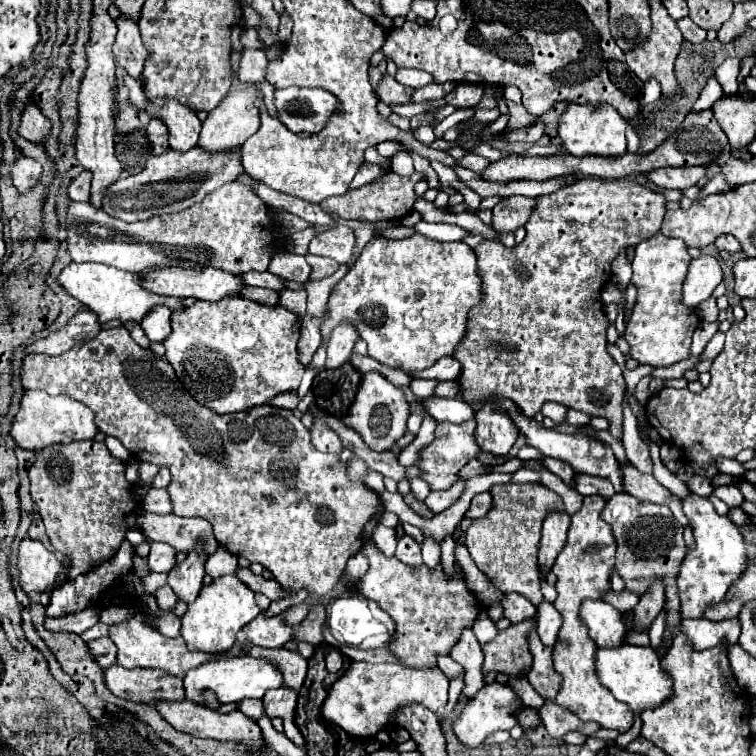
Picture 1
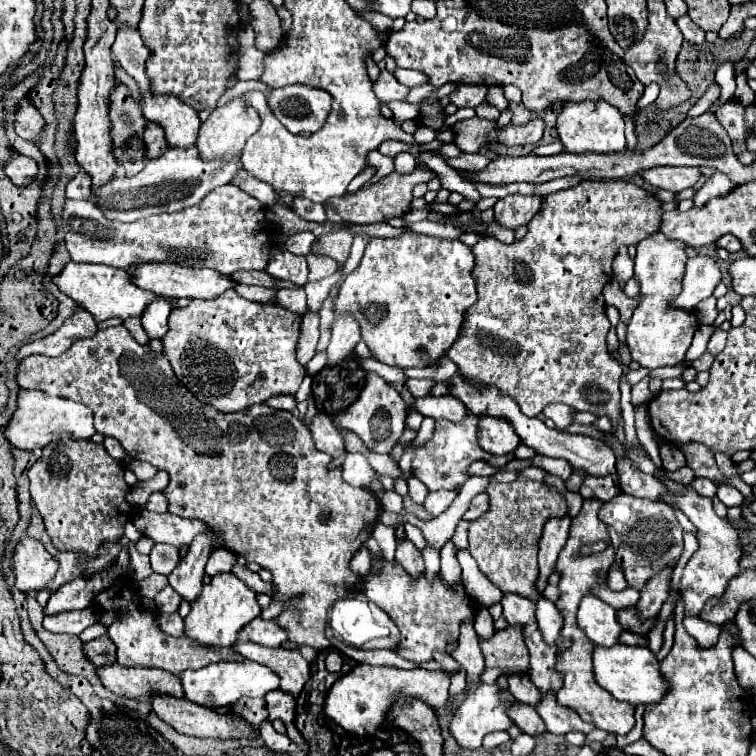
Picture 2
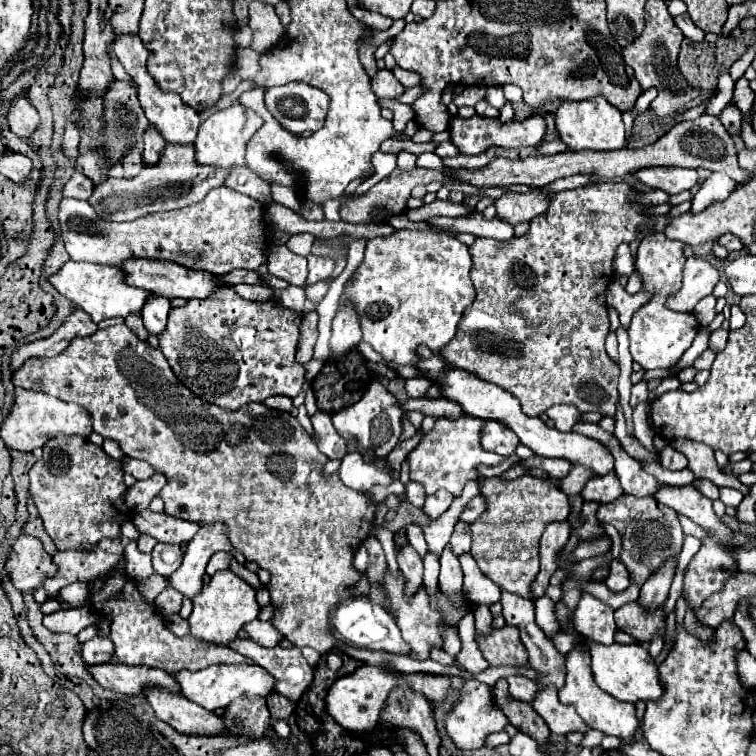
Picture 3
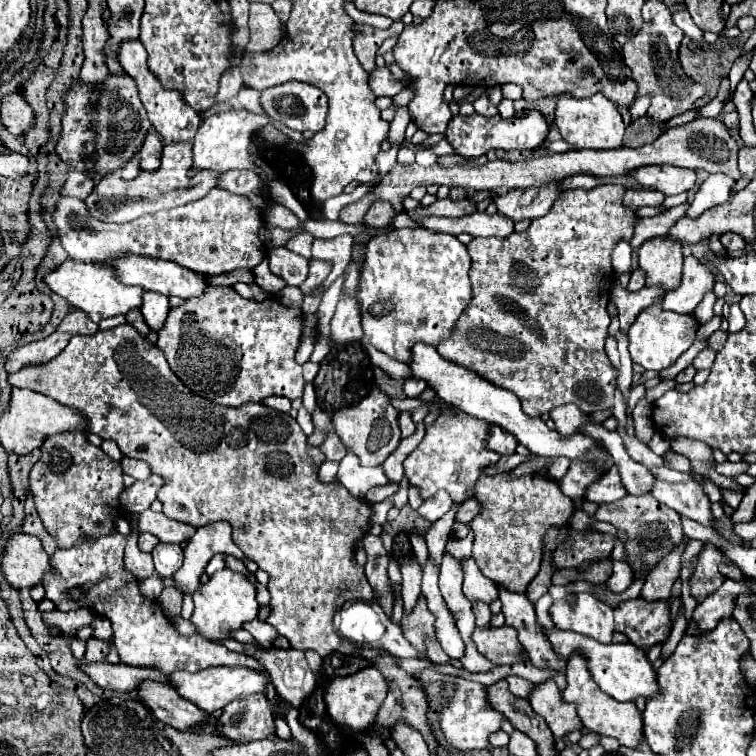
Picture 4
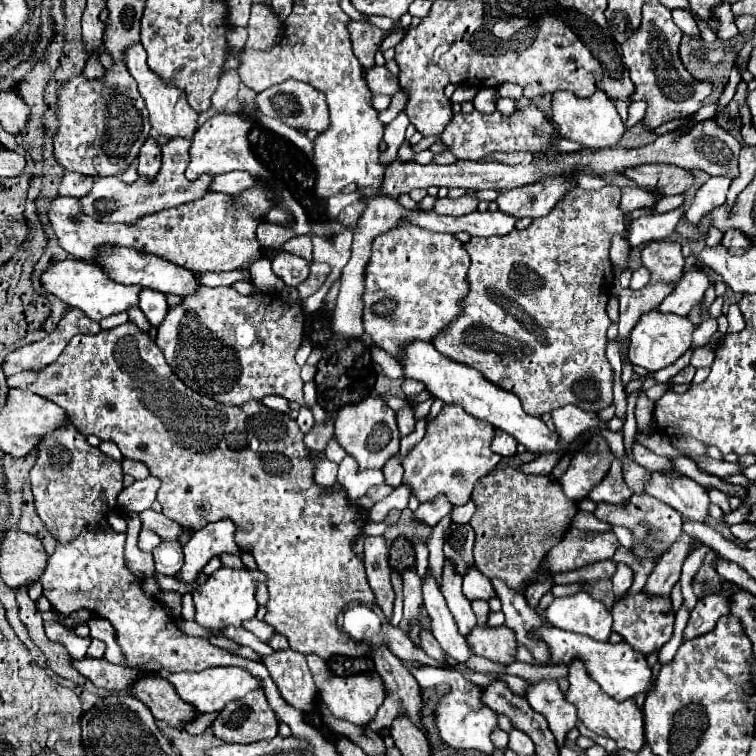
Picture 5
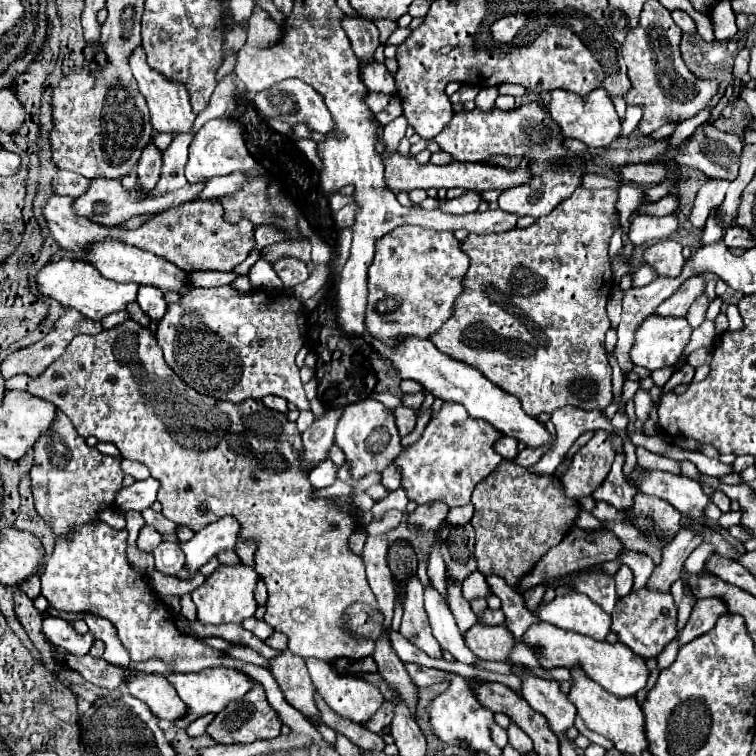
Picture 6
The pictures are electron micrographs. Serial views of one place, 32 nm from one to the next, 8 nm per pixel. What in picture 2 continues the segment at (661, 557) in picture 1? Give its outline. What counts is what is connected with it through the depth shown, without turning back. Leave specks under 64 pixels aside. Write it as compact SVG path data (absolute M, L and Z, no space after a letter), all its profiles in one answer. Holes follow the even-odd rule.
M616 496L614 500L606 502L598 518L604 524L614 526L618 532L622 544L616 552L616 562L622 566L624 576L628 580L628 586L640 590L644 584L656 576L656 572L662 572L664 568L674 568L680 554L682 554L682 526L678 524L674 516L674 508L656 500L642 500L636 496Z

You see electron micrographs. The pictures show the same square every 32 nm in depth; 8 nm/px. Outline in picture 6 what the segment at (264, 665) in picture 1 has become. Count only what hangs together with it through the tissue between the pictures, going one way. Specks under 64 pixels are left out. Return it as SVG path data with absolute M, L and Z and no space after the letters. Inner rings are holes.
M224 666L202 668L200 672L172 672L166 678L176 688L182 702L186 704L186 714L174 722L182 730L186 730L200 716L218 714L230 702L240 700L240 696L244 696L248 692L248 688L252 688L252 680L246 674L242 674L242 672L234 670L234 668L224 668Z

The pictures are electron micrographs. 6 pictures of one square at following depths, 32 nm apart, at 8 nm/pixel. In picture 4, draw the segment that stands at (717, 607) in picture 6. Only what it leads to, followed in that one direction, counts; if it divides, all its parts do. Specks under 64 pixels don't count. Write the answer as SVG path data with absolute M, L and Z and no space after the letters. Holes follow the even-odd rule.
M726 580L716 592L706 596L706 600L702 600L694 608L694 614L692 614L692 620L688 622L686 634L696 636L696 634L714 630L720 618L732 616L734 600L740 594L754 594L754 592L750 592L750 588L746 584L736 584L736 580Z

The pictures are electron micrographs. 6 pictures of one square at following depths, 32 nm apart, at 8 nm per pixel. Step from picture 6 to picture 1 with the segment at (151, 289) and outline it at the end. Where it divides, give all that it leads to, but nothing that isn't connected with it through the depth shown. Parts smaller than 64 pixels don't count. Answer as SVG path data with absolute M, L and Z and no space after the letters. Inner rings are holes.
M166 304L154 306L140 322L150 342L164 342L164 336L170 332L170 308Z

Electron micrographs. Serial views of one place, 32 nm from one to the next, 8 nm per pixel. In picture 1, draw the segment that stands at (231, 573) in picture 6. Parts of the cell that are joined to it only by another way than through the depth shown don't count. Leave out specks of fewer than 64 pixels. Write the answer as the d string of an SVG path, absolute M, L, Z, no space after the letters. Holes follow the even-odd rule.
M226 574L214 578L212 584L204 586L198 598L188 606L186 616L182 618L182 636L190 648L200 648L208 652L230 650L236 642L236 634L248 622L252 622L260 614L260 608L254 600L254 592L240 582L236 576Z

